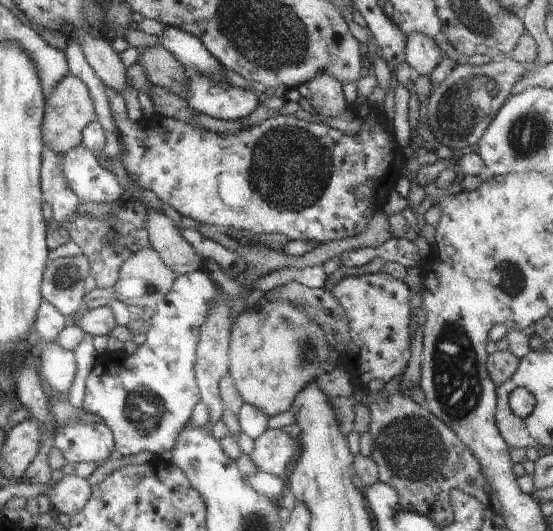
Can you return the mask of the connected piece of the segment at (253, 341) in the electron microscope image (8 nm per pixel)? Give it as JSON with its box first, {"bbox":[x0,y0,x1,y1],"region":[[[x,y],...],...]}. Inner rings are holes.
{"bbox":[229,291,330,418],"region":[[[271,291],[252,307],[246,307],[233,324],[229,339],[229,374],[244,404],[257,407],[269,418],[287,412],[296,393],[322,374],[330,349],[325,333],[302,310],[278,300]]]}

